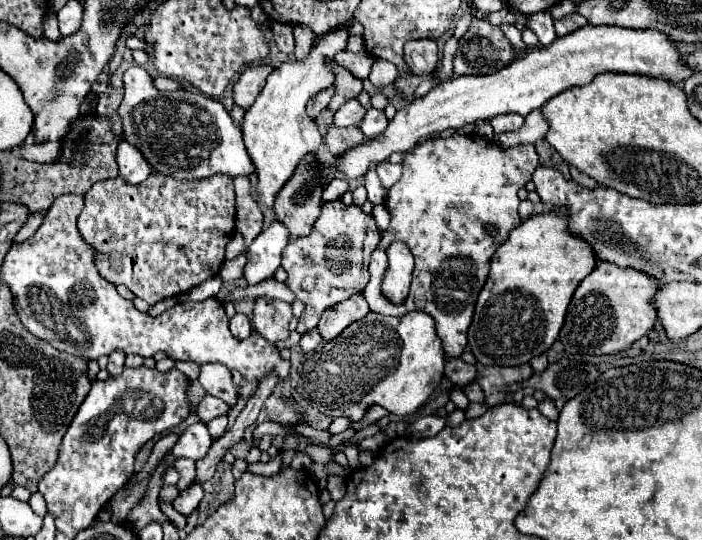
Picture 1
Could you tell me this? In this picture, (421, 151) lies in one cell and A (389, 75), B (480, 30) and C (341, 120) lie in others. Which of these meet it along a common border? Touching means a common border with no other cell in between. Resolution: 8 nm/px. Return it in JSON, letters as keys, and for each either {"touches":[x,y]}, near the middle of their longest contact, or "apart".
{"A":"apart","B":"apart","C":"apart"}

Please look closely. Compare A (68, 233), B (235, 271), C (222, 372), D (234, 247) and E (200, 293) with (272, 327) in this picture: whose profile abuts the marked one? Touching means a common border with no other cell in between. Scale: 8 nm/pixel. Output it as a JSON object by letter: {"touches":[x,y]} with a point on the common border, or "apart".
{"A":{"touches":[263,337]},"B":"apart","C":"apart","D":"apart","E":"apart"}

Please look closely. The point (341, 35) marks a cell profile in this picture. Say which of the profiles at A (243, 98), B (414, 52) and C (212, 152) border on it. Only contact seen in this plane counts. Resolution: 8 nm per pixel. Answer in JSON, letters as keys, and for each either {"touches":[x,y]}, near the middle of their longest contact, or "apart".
{"A":{"touches":[261,90]},"B":"apart","C":{"touches":[247,150]}}

